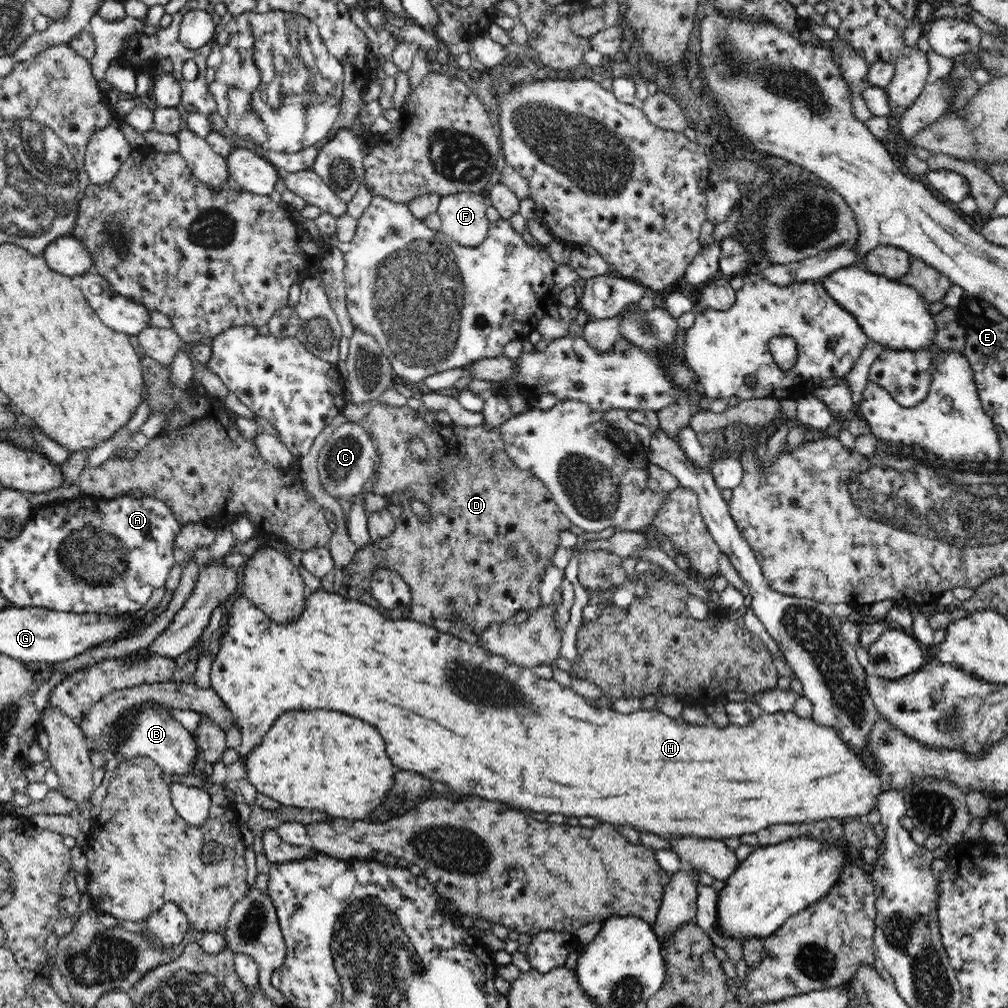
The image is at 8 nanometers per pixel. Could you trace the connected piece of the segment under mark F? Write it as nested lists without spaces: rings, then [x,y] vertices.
[[[457,192],[441,197],[437,208],[441,232],[461,246],[480,247],[488,236],[488,206],[481,193]]]

